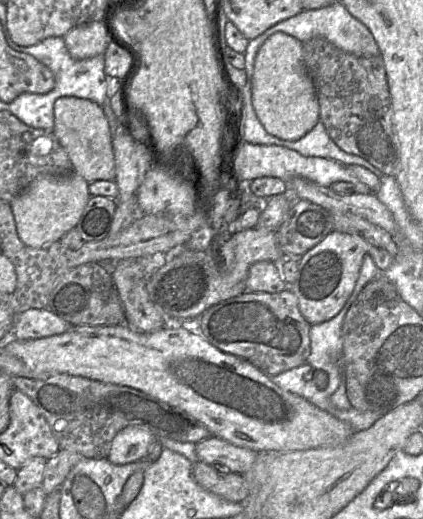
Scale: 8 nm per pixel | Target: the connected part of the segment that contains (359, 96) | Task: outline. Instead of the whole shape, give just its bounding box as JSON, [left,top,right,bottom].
[303,37,399,177]

